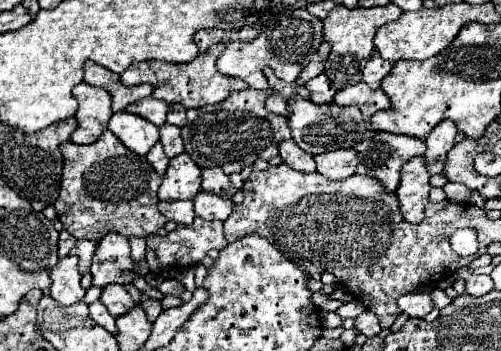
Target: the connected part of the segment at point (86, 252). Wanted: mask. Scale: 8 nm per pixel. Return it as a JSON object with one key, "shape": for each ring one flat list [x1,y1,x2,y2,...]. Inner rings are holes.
{"shape":[[78,240,78,244,74,246,72,254,76,254,80,258,80,264,78,264,80,274,86,274,90,270,90,260,94,256,96,246,98,246,98,242,94,242,94,240]]}

